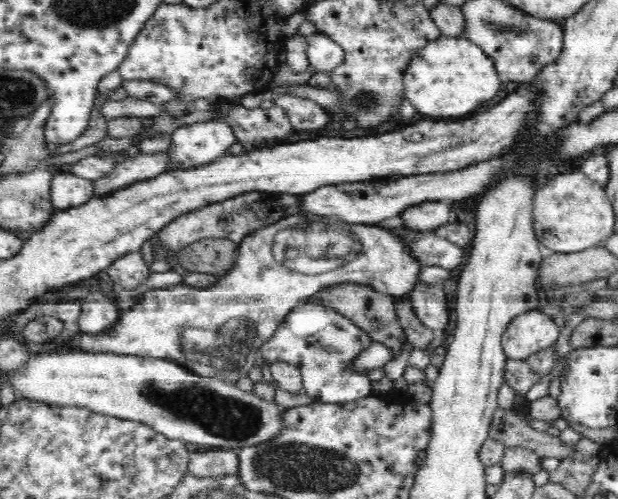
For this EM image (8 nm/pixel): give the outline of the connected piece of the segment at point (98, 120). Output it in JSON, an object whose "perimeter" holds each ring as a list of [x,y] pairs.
{"perimeter":[[[98,92],[86,131],[84,131],[84,133],[74,141],[61,144],[58,149],[49,151],[49,154],[56,156],[70,151],[78,151],[83,147],[93,145],[94,142],[104,139],[107,136],[107,119],[102,116],[102,110],[100,110],[100,107],[102,107],[102,105],[104,105],[108,100],[109,94]]]}

